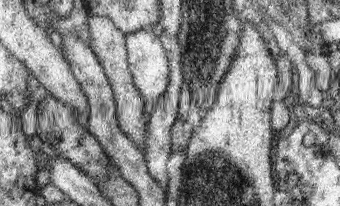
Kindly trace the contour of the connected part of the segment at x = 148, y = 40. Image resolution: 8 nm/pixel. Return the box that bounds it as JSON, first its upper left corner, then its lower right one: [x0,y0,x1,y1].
[126,29,171,114]

